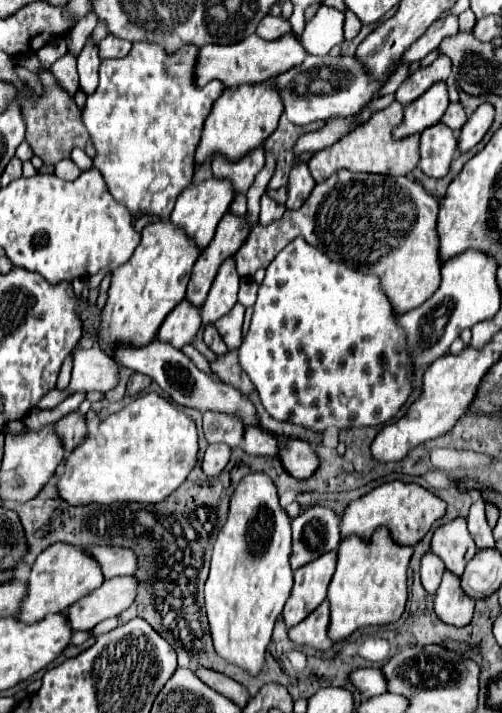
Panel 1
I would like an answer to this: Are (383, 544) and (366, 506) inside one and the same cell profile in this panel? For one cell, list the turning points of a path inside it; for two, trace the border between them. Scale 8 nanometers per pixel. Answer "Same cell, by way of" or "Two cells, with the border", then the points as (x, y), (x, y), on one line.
Two cells, with the border (341, 539), (348, 536), (359, 536), (364, 542), (368, 543), (373, 538), (374, 532), (378, 531), (378, 528), (386, 527), (396, 544), (413, 547)

